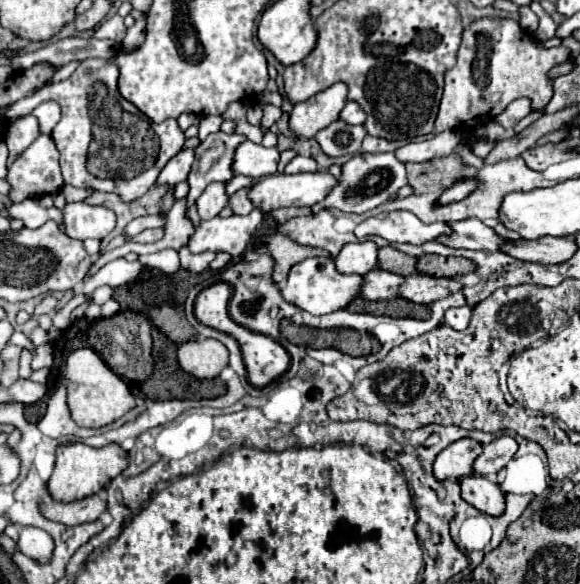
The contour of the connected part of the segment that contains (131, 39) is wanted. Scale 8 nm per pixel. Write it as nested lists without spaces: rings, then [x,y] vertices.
[[[141,16],[139,20],[135,20],[135,24],[131,28],[127,28],[127,34],[123,38],[123,46],[125,50],[133,50],[135,46],[139,46],[145,38],[145,24],[147,24],[147,18]]]

